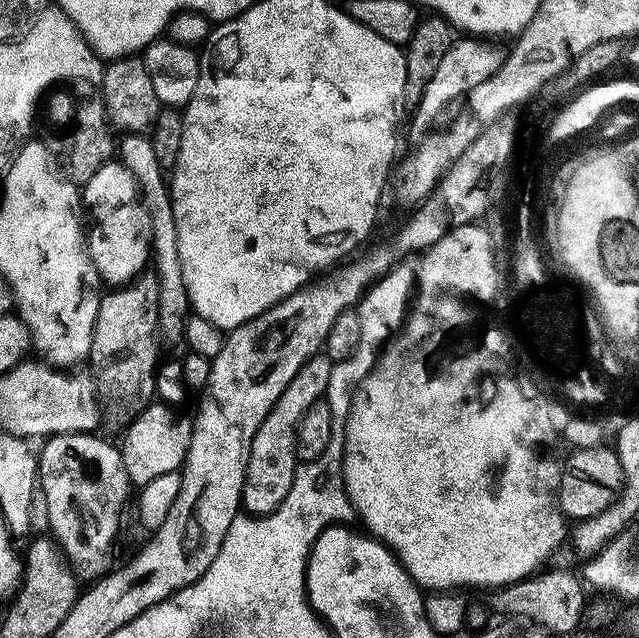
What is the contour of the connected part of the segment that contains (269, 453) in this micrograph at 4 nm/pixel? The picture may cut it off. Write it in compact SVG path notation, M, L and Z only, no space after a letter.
M308 357L303 363L301 372L297 372L293 384L285 388L285 396L277 400L273 412L265 416L265 424L261 424L261 432L257 432L257 440L253 440L253 452L247 458L247 483L243 493L243 510L251 516L266 516L277 512L281 504L285 504L285 496L293 492L295 473L301 465L297 452L297 432L301 420L305 420L305 412L313 408L313 404L324 401L328 397L327 389L333 386L333 363L330 358Z

